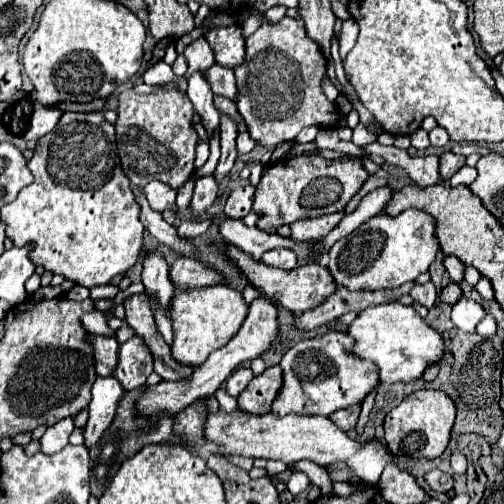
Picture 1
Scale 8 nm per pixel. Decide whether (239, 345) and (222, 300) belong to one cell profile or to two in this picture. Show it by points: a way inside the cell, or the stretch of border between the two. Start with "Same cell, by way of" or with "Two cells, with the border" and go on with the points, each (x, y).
Two cells, with the border (195, 367), (201, 366), (206, 362), (212, 352), (228, 345), (228, 342), (238, 333), (238, 330), (240, 330), (245, 319), (248, 317), (249, 305)

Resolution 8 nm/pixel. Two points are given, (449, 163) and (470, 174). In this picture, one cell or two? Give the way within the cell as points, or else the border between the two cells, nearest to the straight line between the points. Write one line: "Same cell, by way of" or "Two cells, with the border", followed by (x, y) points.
Two cells, with the border (449, 183), (450, 178), (452, 178), (452, 176), (454, 176), (456, 172), (459, 172), (465, 165)

